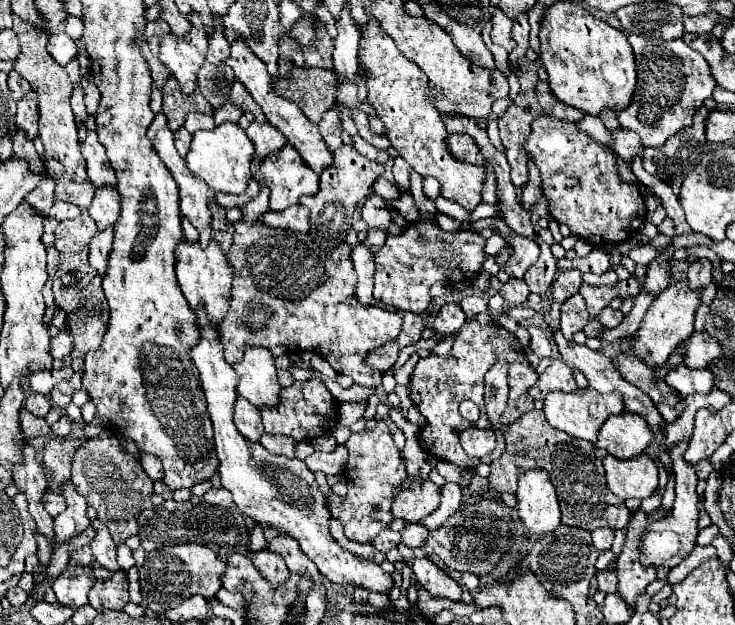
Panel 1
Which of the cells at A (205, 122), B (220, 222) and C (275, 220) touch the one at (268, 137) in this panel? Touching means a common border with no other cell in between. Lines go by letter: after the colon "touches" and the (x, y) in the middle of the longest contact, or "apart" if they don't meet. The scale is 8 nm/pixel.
A: apart
B: apart
C: apart

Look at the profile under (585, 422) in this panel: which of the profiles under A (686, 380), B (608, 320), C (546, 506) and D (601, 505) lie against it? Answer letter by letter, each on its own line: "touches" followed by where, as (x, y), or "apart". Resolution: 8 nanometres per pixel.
A: apart
B: apart
C: apart
D: touches (563, 430)

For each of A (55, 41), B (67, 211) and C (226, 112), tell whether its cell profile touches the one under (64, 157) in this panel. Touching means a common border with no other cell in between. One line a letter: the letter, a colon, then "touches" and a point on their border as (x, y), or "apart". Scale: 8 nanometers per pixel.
A: touches (50, 54)
B: touches (69, 202)
C: apart

